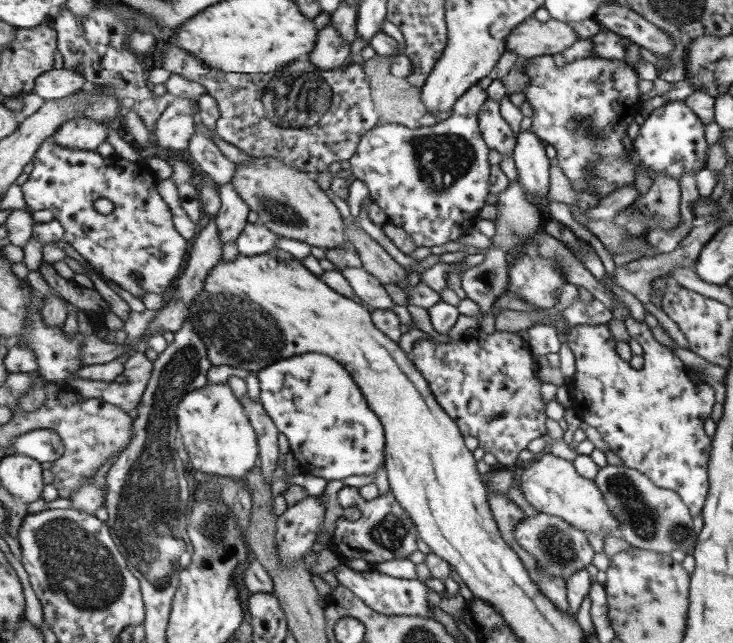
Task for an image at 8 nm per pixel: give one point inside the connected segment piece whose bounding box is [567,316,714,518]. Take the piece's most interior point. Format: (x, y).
(652, 418)

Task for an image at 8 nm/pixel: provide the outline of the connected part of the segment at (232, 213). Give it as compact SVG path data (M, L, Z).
M229 181L220 188L222 207L215 221L221 229L221 241L236 242L247 226L251 206L236 192L234 182Z

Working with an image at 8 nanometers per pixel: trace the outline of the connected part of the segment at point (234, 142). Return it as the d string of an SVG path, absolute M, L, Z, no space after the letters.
M171 45L161 58L161 67L208 89L197 100L199 118L211 134L216 133L218 139L214 143L224 156L236 164L251 162L251 156L269 156L279 158L283 164L297 166L317 180L316 173L329 170L333 162L351 160L363 135L378 126L379 113L375 110L369 75L364 63L358 60L333 70L319 69L306 58L267 74L228 73L205 63L185 48Z

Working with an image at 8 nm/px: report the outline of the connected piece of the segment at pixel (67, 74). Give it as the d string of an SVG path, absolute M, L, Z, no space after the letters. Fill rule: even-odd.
M61 68L41 74L33 91L46 101L74 95L88 86L87 78L83 74Z

